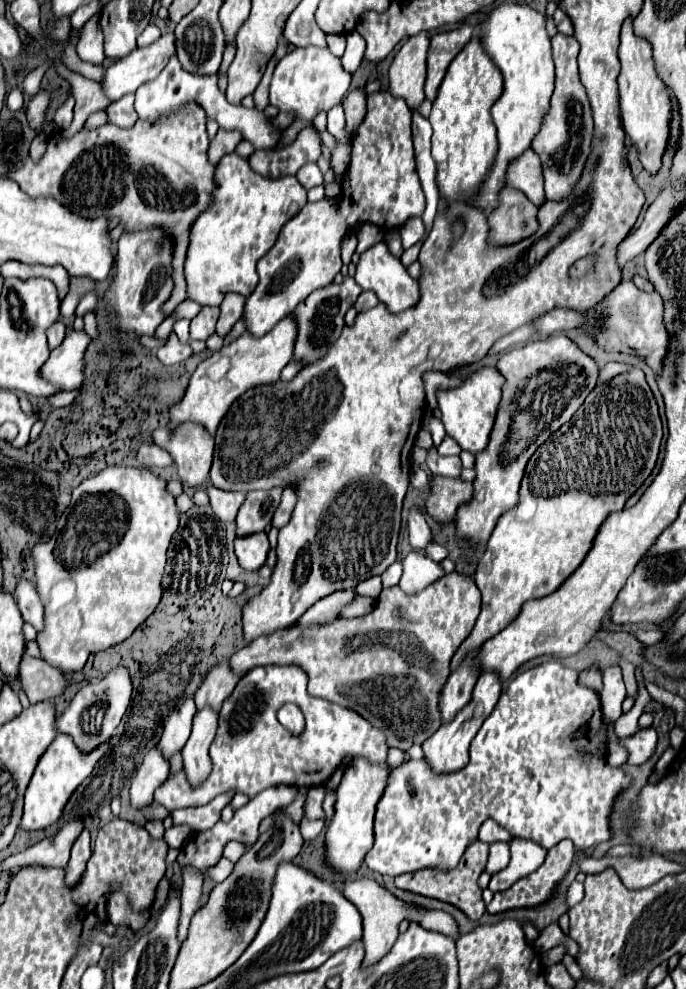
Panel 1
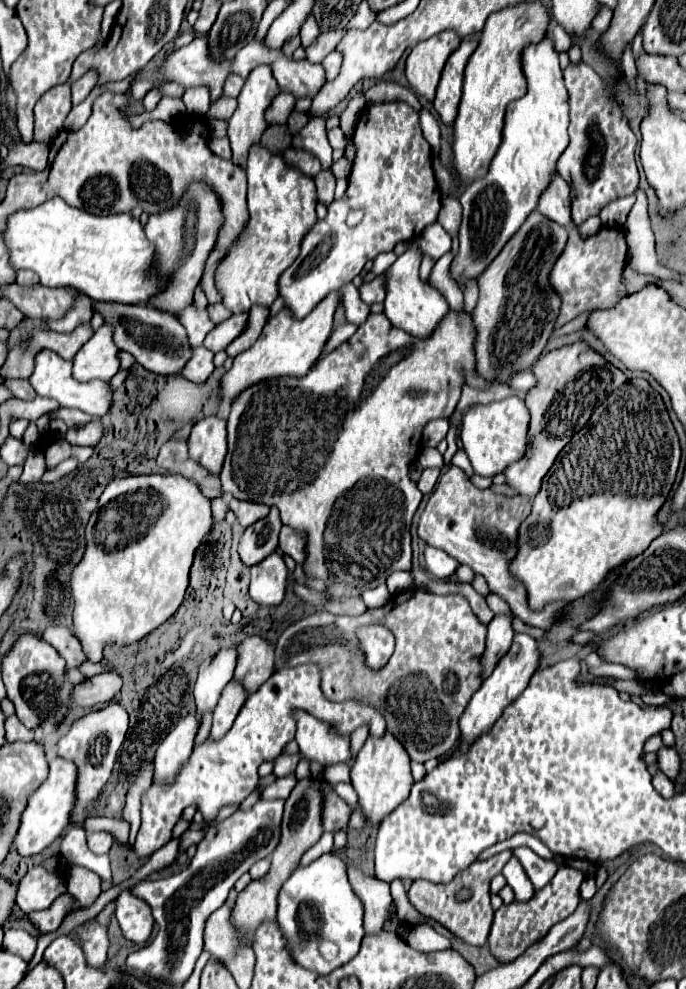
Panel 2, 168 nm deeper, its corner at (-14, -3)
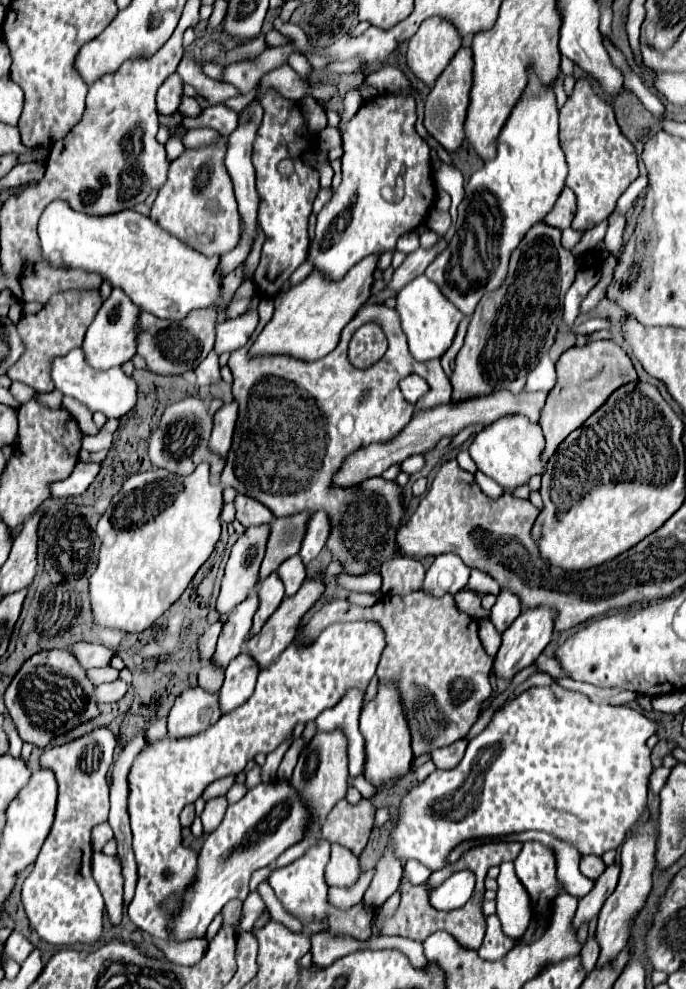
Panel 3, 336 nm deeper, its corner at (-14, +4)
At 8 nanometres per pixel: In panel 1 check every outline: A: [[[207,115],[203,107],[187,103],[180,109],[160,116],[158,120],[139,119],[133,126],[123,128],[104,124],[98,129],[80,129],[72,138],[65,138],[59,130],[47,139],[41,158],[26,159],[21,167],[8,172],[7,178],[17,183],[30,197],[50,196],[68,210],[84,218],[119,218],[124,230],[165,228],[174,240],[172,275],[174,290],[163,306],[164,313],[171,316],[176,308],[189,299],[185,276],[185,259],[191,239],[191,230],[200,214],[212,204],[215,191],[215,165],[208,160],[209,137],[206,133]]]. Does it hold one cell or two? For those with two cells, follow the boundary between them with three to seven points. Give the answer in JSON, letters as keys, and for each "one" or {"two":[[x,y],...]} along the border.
{"A":"one"}

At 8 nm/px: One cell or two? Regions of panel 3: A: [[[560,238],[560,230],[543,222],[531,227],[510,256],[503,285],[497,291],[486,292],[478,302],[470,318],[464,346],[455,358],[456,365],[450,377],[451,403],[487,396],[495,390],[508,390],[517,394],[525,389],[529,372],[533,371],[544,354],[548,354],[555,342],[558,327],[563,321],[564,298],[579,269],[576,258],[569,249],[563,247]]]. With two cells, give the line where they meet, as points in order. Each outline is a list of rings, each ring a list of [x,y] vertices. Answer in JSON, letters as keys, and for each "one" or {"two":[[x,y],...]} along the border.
{"A":"one"}

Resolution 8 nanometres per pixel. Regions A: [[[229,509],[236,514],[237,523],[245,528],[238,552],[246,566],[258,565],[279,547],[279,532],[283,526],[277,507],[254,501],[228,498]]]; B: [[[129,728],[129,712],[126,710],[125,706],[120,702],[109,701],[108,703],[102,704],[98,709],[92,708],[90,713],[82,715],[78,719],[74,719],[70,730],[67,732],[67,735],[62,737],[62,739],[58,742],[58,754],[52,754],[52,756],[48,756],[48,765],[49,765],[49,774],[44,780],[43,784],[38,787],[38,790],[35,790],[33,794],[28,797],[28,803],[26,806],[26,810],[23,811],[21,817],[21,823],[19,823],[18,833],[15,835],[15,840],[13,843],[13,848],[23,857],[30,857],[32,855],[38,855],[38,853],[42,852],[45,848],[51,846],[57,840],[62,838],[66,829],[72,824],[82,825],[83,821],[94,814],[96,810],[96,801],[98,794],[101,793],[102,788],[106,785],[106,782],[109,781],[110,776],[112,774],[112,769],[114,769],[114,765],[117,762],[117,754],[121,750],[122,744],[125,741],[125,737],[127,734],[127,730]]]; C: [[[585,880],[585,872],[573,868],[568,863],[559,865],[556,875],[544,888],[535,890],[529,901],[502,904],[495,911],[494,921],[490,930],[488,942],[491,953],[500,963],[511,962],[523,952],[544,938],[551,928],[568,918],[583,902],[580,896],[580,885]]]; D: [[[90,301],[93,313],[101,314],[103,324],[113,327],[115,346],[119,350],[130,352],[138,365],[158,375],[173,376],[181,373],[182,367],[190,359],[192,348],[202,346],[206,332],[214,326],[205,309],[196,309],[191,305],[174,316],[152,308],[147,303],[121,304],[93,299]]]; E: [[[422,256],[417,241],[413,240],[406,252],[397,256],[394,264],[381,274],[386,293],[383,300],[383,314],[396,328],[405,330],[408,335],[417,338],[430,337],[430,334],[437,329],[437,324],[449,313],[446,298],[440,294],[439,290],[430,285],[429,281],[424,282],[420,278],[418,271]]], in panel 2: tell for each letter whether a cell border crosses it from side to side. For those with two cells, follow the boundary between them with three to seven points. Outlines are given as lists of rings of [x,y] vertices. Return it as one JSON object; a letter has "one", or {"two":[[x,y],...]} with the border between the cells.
{"A":{"two":[[270,507],[264,517],[257,519],[245,528]]},"B":{"two":[[58,753],[61,757],[70,759],[77,767],[71,821]]},"C":"one","D":{"two":[[176,317],[185,329],[188,342],[192,347]]},"E":"one"}

